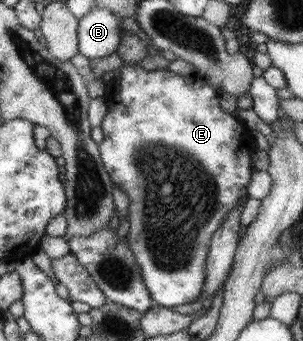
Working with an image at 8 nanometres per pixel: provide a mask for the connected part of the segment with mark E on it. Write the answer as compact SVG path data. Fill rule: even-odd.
M122 28L120 37L115 48L121 57L120 74L105 85L106 93L102 96L107 112L101 120L103 139L97 150L111 183L129 198L126 244L135 257L143 286L147 287L153 305L171 309L199 300L211 236L228 212L247 200L246 189L253 171L251 155L255 148L250 130L242 121L221 110L220 93L213 86L195 74L183 77L164 68L146 72L139 61L147 56L150 46Z

